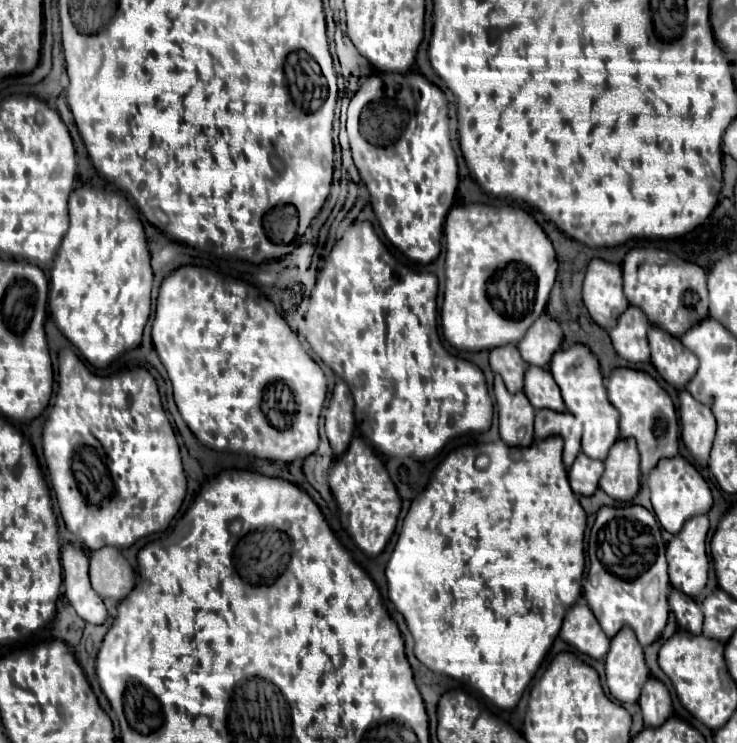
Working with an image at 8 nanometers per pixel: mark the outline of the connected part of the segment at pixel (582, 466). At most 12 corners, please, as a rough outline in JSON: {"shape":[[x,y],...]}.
{"shape":[[579,452],[569,468],[573,492],[591,496],[597,490],[601,460]]}

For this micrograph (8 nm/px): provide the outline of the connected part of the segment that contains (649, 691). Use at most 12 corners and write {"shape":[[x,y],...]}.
{"shape":[[649,678],[639,696],[645,726],[671,716],[665,684]]}

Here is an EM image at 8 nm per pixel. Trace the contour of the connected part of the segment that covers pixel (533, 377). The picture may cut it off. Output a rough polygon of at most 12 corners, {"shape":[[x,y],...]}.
{"shape":[[529,366],[523,390],[535,408],[565,410],[547,368]]}

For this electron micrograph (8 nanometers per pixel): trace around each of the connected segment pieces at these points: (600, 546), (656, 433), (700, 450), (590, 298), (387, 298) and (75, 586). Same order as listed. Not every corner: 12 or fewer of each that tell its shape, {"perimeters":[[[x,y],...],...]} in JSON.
{"perimeters":[[[603,506],[583,596],[603,632],[653,644],[669,616],[657,518]],[[643,370],[607,380],[621,438],[635,438],[641,472],[679,450],[673,400]],[[679,392],[681,438],[705,466],[715,436],[709,406]],[[591,260],[583,302],[611,330],[629,306],[621,268]],[[371,222],[333,246],[305,340],[383,456],[487,432],[473,362],[437,334],[437,276]],[[61,550],[65,596],[85,622],[103,624],[107,610],[91,586],[87,552]]]}

